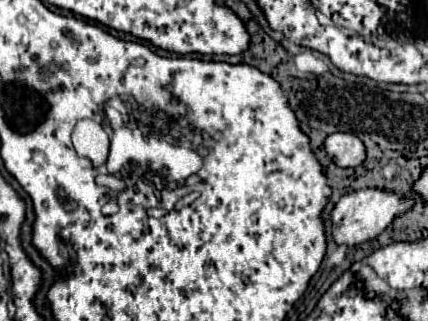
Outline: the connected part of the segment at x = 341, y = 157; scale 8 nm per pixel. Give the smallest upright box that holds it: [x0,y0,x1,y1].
[323,133,367,167]

